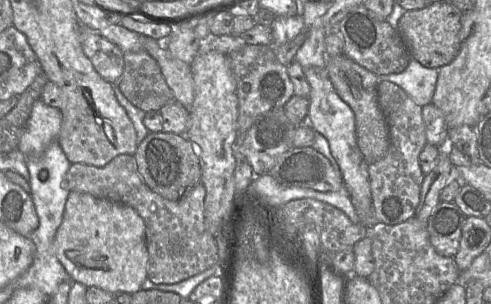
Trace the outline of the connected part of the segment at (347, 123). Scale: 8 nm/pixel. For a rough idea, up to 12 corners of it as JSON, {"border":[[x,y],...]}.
{"border":[[303,67],[308,123],[329,142],[367,229],[374,215],[355,115],[327,68]]}

